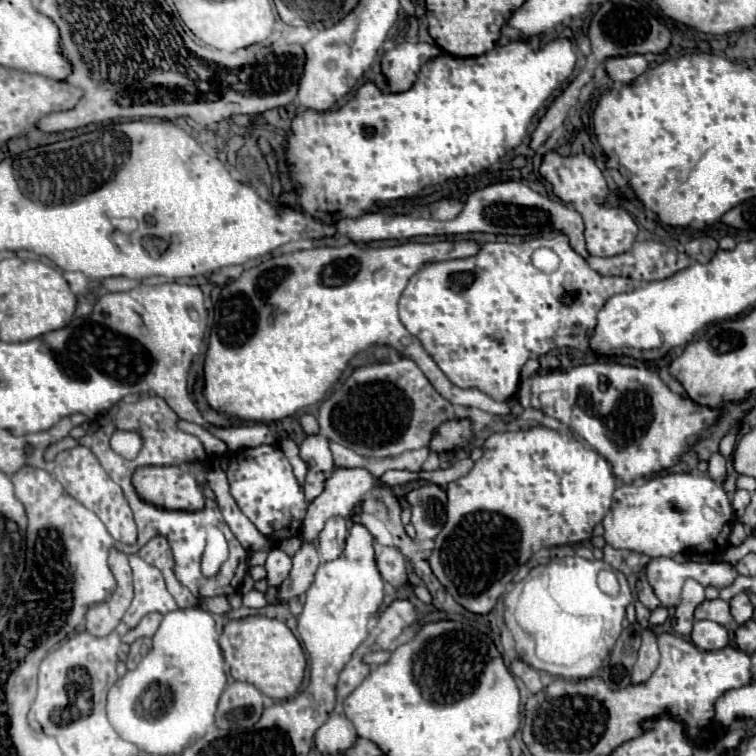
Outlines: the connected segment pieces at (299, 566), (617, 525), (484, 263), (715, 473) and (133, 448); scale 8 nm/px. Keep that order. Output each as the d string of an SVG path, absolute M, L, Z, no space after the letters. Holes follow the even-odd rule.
M302 542L302 548L292 558L296 558L296 564L292 566L290 576L282 582L282 588L278 588L278 598L284 602L294 596L302 596L314 582L314 574L320 566L318 548L314 542Z
M666 474L648 478L644 484L624 484L618 486L614 492L612 508L604 518L604 540L614 548L626 548L632 552L642 552L646 556L670 556L676 554L702 554L712 552L718 554L728 546L728 536L734 524L732 504L720 484L716 484L708 474L694 476L694 474Z
M553 230L550 234L517 243L485 243L472 258L426 264L410 278L400 298L400 320L408 332L422 342L424 350L452 384L460 388L478 388L494 400L506 402L520 384L520 368L526 360L536 360L562 346L578 348L594 330L596 314L604 302L614 294L630 290L634 290L630 278L600 276L590 270L588 262L570 248L566 234ZM566 296L572 298L570 304L562 302Z
M720 452L712 454L712 458L708 460L708 474L710 474L714 480L722 482L724 476L726 476L726 464L728 464L728 458L724 458Z
M114 432L110 444L120 456L134 458L142 448L142 436L138 432Z

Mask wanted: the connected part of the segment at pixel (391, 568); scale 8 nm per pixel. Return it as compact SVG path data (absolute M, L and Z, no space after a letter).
M394 546L378 548L376 556L378 556L378 570L382 572L382 578L388 584L392 584L392 586L408 584L406 558L404 558L404 554L398 548L394 548Z

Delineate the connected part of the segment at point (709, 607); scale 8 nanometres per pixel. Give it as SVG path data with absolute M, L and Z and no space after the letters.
M722 598L704 600L702 604L698 604L698 608L694 612L694 620L714 620L718 624L728 624L732 620L730 606Z

